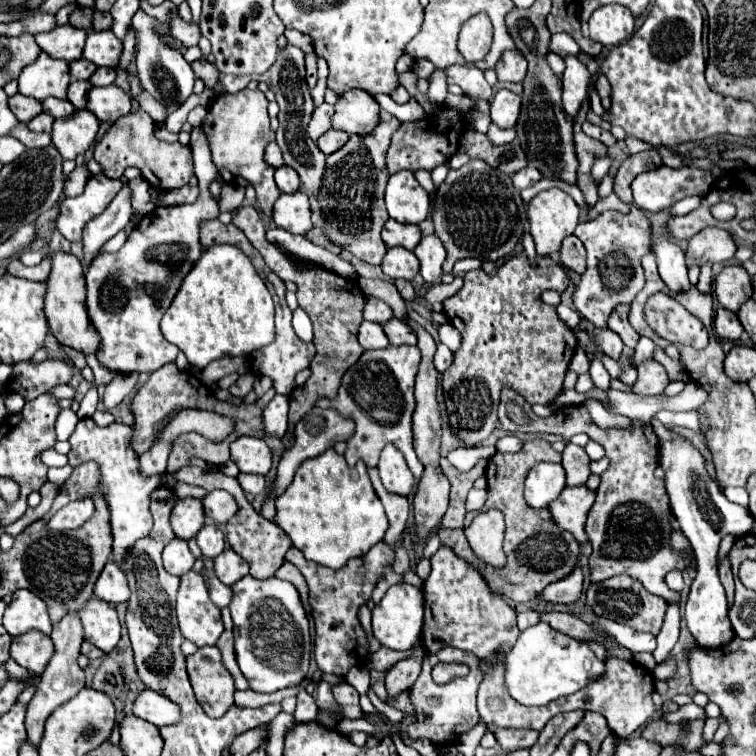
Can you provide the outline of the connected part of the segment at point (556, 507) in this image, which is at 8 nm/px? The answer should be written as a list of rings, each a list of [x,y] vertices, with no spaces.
[[[566,486],[562,494],[548,506],[554,522],[574,534],[578,542],[586,542],[586,516],[594,504],[596,494],[586,486]]]

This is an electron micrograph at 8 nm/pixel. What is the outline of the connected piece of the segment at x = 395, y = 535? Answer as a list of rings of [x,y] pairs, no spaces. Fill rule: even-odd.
[[[370,468],[368,474],[370,474],[370,480],[372,480],[372,484],[374,484],[374,490],[376,490],[380,502],[384,504],[384,510],[386,510],[386,516],[388,516],[388,522],[390,522],[388,532],[386,532],[386,536],[384,536],[384,542],[386,542],[386,544],[394,544],[394,542],[400,538],[400,534],[402,534],[404,526],[406,526],[406,520],[408,520],[408,508],[410,508],[408,498],[388,492],[388,490],[382,486],[382,482],[380,482],[378,468]]]

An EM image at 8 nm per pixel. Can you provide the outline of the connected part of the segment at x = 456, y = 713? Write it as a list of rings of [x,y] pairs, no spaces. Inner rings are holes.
[[[442,648],[436,654],[428,654],[422,662],[422,672],[414,686],[408,690],[410,692],[410,704],[414,706],[416,718],[410,722],[404,730],[398,730],[398,736],[408,736],[410,740],[420,740],[428,738],[438,750],[446,748],[450,744],[456,744],[456,740],[466,734],[470,728],[478,724],[478,710],[476,710],[476,690],[478,684],[482,682],[482,672],[478,670],[478,658],[472,656],[470,652],[458,650],[458,648]],[[438,662],[454,662],[454,664],[468,664],[472,670],[464,678],[452,678],[448,684],[436,684],[432,680],[432,668]]]

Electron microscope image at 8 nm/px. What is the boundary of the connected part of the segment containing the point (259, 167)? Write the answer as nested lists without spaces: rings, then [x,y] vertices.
[[[240,90],[236,94],[218,96],[208,106],[208,114],[202,122],[202,128],[208,136],[212,148],[212,160],[218,166],[220,176],[234,186],[246,188],[254,186],[258,196],[258,206],[264,206],[264,216],[272,218],[272,206],[276,202],[276,182],[274,168],[266,164],[264,150],[268,142],[274,140],[274,130],[270,128],[268,100],[260,90]]]

